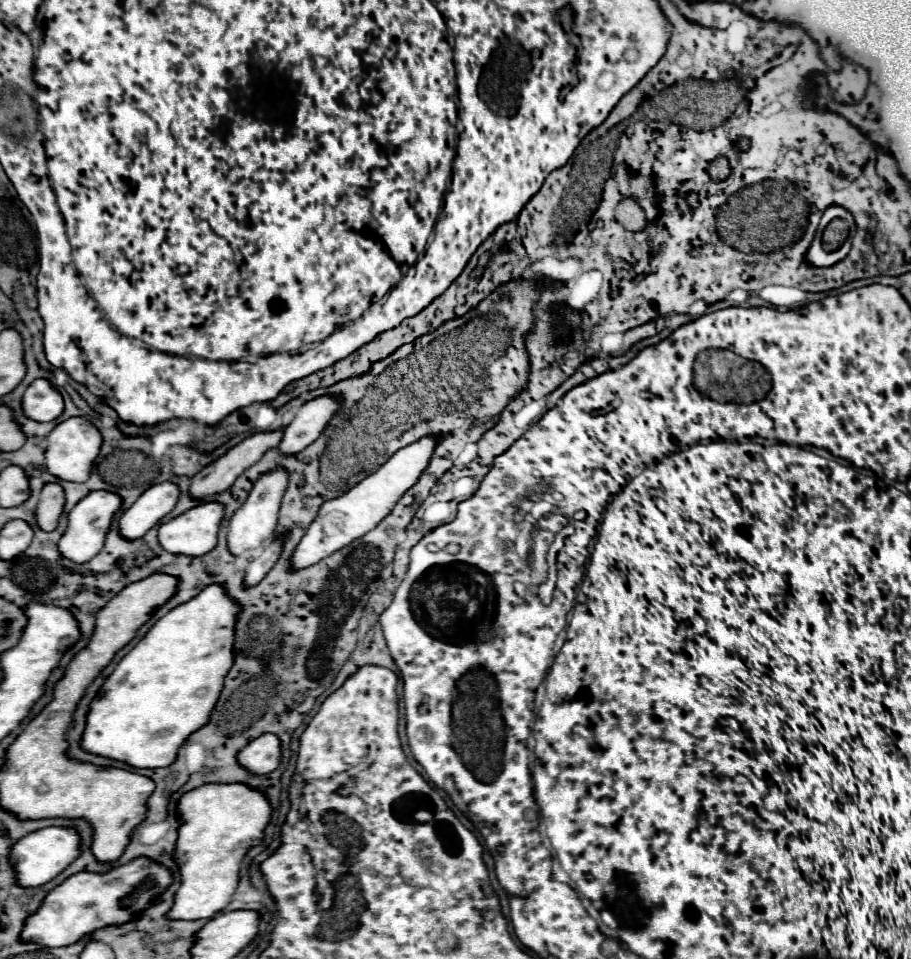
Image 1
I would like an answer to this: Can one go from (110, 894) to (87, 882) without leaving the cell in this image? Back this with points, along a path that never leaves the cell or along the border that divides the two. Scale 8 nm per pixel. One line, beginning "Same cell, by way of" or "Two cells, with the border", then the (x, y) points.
Same cell, by way of (96, 894)

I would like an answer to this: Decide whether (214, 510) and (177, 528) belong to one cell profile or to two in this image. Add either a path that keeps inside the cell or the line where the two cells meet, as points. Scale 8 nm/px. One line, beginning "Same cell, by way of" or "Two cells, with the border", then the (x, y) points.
Same cell, by way of (197, 520)

